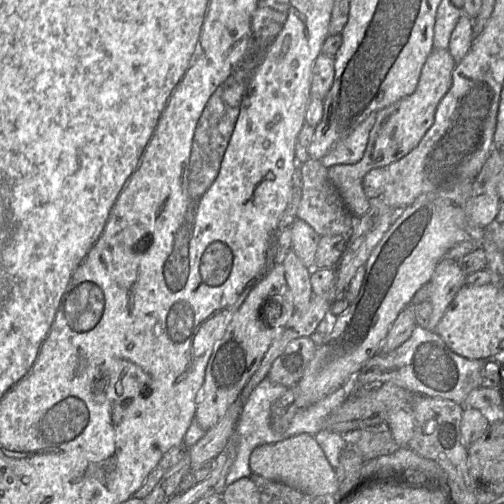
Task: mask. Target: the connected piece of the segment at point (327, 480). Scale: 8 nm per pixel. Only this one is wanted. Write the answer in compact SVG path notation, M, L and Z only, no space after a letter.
M298 434L256 447L250 454L249 467L252 474L283 483L310 495L335 495L338 492L335 471L313 435Z

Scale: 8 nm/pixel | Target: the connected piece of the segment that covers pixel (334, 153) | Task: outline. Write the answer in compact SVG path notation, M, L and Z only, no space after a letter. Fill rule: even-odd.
M377 112L366 118L348 137L339 141L320 161L326 168L337 164L356 164L366 150L369 133L376 121Z

